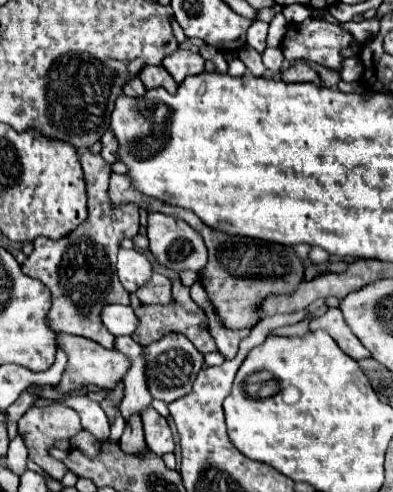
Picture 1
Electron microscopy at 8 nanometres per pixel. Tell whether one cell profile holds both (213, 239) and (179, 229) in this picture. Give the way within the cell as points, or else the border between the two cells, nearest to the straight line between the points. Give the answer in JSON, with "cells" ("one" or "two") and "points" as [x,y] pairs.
{"cells":"two","points":[[149,212],[162,212],[175,218],[181,218],[181,220],[188,222],[203,237],[208,250],[208,262],[205,268],[198,273]]}

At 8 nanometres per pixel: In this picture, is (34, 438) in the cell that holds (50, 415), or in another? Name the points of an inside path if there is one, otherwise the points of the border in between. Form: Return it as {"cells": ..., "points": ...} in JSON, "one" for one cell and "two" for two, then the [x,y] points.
{"cells":"one","points":[[40,436]]}

